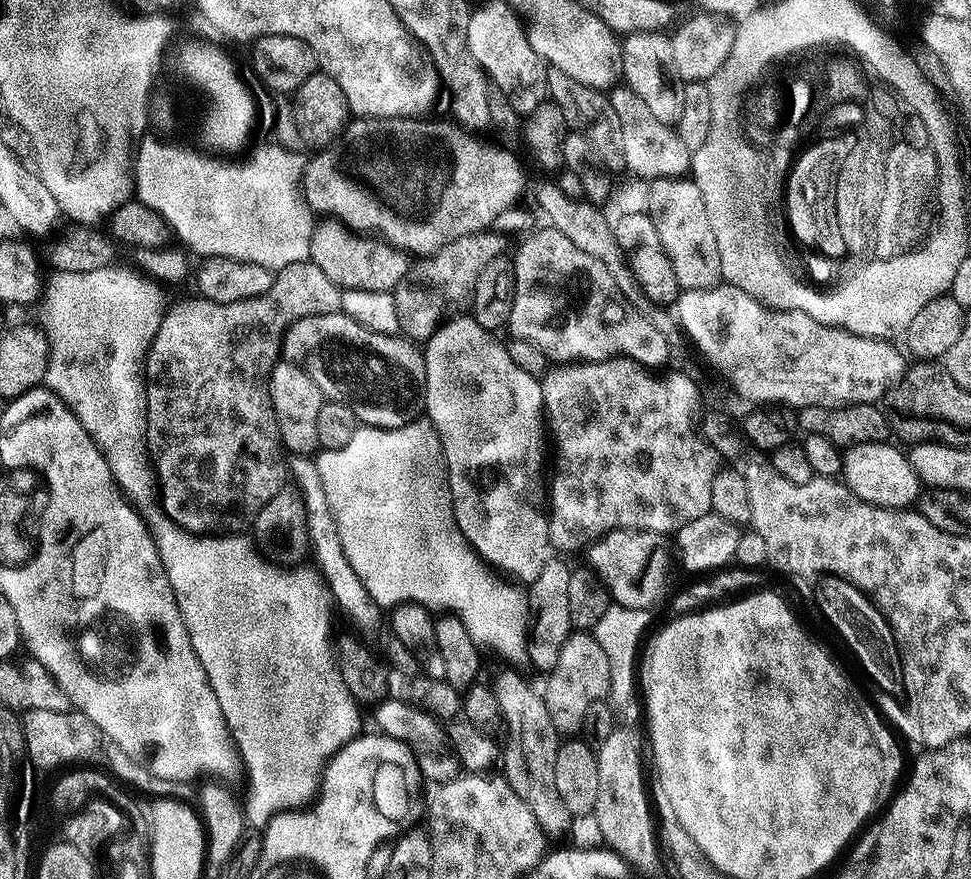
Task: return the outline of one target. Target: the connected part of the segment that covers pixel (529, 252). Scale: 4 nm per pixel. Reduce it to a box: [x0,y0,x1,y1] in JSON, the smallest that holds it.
[506,226,668,370]

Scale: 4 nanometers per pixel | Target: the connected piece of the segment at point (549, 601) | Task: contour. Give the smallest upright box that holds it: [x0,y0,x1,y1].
[526,558,573,670]

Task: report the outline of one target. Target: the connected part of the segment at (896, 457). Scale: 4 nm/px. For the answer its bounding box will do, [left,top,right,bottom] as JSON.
[840,442,922,510]

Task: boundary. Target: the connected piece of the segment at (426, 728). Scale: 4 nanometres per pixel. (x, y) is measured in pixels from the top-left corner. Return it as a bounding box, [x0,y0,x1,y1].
[371,698,461,785]

